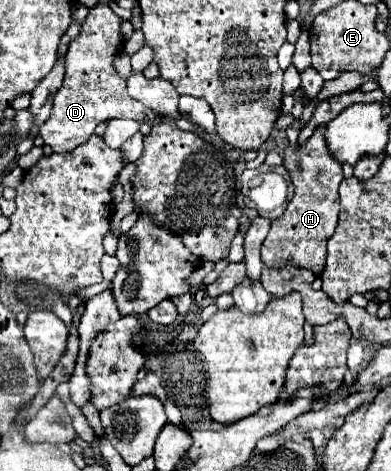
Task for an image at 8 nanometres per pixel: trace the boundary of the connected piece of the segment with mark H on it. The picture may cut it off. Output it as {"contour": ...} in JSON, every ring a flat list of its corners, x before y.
{"contour":[[318,127,306,145,298,149,286,149,284,167,290,171,296,191,286,211,272,221,272,229,262,245,262,261,266,267,282,267,286,263,294,263,302,269,310,269,314,275,320,275,324,269,326,241,338,223,338,185,344,179,342,167,334,161,326,147,324,131,326,127]]}

